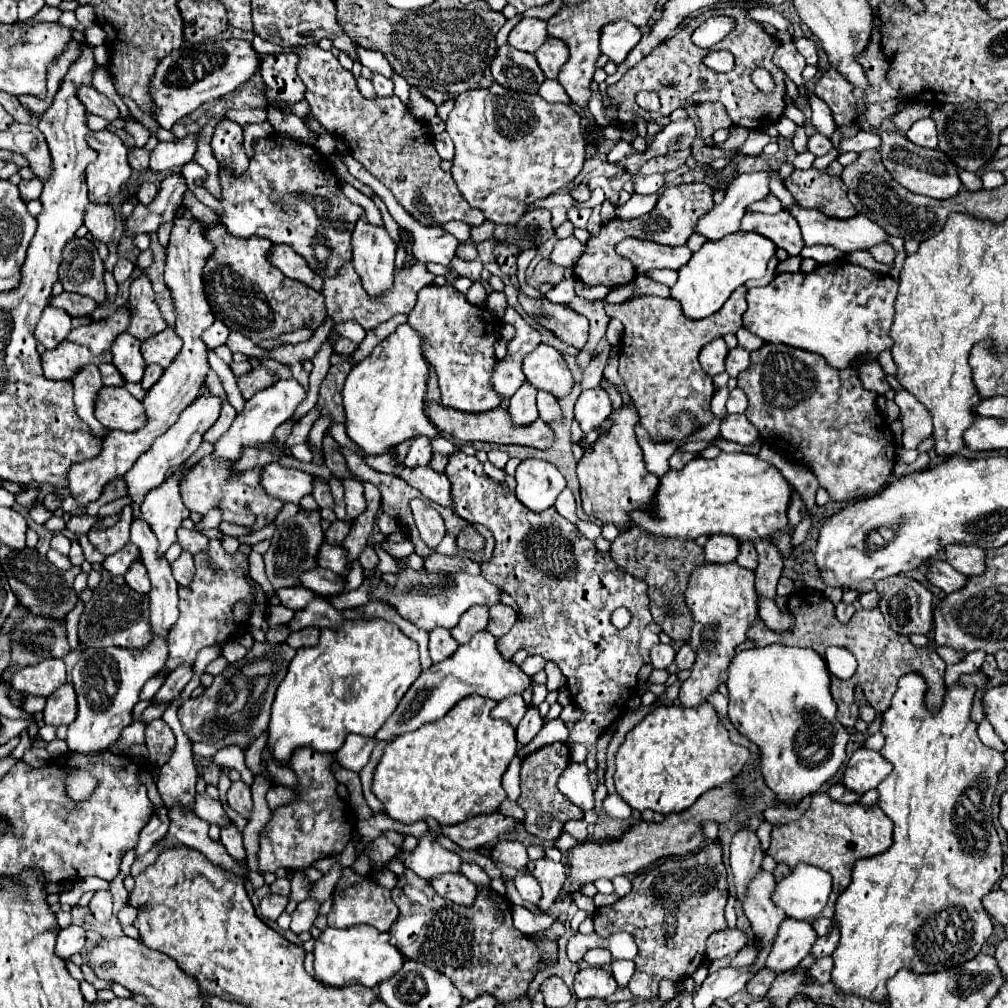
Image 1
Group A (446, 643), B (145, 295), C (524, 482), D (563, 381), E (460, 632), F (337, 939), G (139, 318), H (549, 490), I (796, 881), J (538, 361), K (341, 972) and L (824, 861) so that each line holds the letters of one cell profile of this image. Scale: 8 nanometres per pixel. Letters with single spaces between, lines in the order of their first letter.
A
B G
C H
D J
E
F K
I
L

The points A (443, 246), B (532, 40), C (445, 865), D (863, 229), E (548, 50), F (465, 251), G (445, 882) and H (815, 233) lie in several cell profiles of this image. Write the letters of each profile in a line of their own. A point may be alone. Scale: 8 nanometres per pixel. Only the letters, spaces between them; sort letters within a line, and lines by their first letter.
A
B
C
D H
E
F
G

